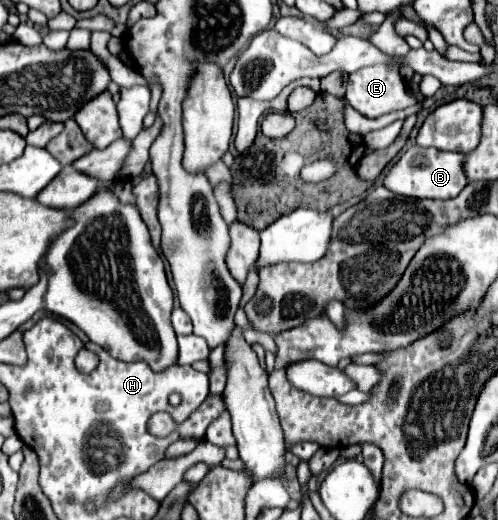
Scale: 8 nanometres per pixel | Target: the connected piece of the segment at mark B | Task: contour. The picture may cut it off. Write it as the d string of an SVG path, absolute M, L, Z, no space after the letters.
M412 146L388 170L388 174L384 178L384 186L390 192L396 192L396 194L408 196L408 198L436 198L436 200L454 198L468 184L464 172L462 172L462 158L464 158L464 154Z

